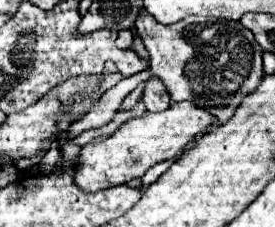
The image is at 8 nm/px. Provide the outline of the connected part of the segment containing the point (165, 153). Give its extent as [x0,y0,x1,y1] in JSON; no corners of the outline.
[74,101,216,191]

